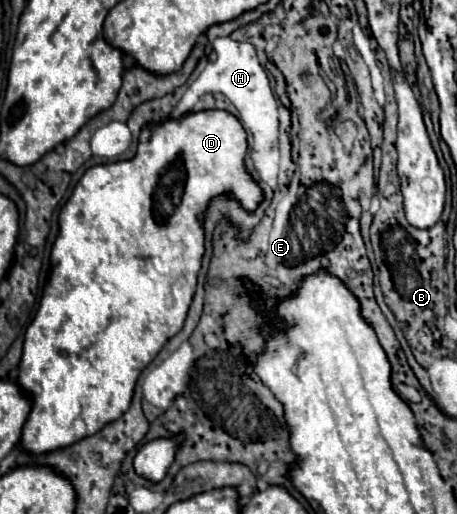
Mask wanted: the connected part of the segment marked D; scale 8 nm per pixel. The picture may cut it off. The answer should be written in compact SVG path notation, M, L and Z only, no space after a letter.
M218 109L216 111L198 111L198 113L184 115L182 119L168 119L162 125L144 127L142 135L140 135L140 145L138 145L136 157L132 161L96 165L96 167L90 167L82 175L72 197L68 199L68 203L60 211L60 233L58 233L56 243L52 245L52 255L50 255L52 275L50 275L50 281L48 281L44 295L40 299L40 309L36 313L36 319L30 323L30 327L26 329L26 337L24 337L24 351L22 351L20 371L18 371L16 381L22 389L22 393L28 399L32 399L32 407L30 407L30 413L24 423L22 437L20 437L20 445L28 453L40 455L40 453L56 451L58 447L70 447L70 443L76 443L78 439L98 433L106 423L112 423L114 419L118 419L118 415L126 413L126 407L130 407L130 399L134 395L134 385L136 385L142 369L158 355L158 351L164 347L164 343L170 337L174 337L184 325L188 307L194 297L196 277L198 277L202 255L204 255L204 229L200 223L200 215L206 211L210 197L220 195L220 193L232 193L234 199L238 199L246 211L254 211L258 207L258 203L262 201L262 189L258 187L258 183L254 183L254 179L250 179L250 175L246 175L246 169L244 169L246 151L248 151L246 131L234 115L230 115L226 111L218 111Z

